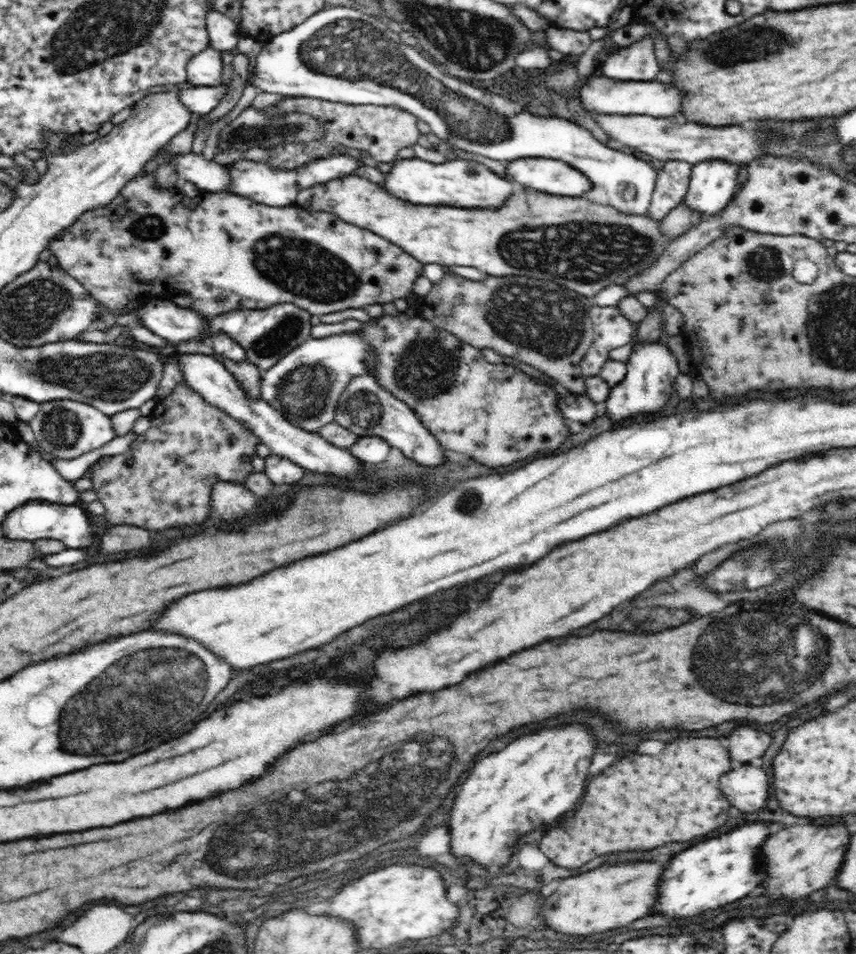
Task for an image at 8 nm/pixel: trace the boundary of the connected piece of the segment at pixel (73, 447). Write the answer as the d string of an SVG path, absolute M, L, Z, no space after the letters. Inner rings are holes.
M66 398L40 403L38 415L28 424L35 434L37 444L60 460L78 458L102 448L116 437L110 417L94 406Z

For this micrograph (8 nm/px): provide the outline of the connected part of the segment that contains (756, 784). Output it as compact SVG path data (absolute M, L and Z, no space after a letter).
M742 766L726 774L720 782L720 790L726 794L730 804L744 814L758 812L768 800L768 774L756 766Z

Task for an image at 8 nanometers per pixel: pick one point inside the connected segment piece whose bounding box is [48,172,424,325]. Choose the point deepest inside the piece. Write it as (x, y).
(232, 253)

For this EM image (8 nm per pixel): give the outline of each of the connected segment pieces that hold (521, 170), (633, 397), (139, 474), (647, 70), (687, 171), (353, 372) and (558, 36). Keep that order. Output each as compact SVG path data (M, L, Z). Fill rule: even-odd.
M518 158L505 162L507 178L522 188L558 196L582 196L592 189L590 179L572 166L552 158Z
M638 341L632 345L626 363L626 376L622 382L611 387L610 394L605 400L607 414L613 422L622 422L626 418L638 414L654 414L664 409L670 400L672 390L675 390L675 378L681 373L676 357L669 347L659 341Z
M183 380L176 384L176 387L170 395L162 400L158 400L154 410L149 415L150 425L147 431L140 435L130 444L130 448L122 454L116 456L102 457L92 465L92 474L88 474L93 484L92 490L96 493L97 500L100 500L105 507L104 516L113 525L130 524L130 526L140 526L146 530L162 530L162 528L176 528L176 526L192 526L198 524L202 520L206 520L208 516L212 516L212 486L218 482L234 482L243 484L246 476L252 474L254 467L250 457L256 455L256 446L260 444L258 437L254 433L248 431L244 425L232 416L229 416L226 411L222 411L218 407L206 402L193 388L190 388Z
M643 36L638 42L621 47L619 51L608 56L603 62L602 74L618 81L654 81L660 69L654 55L654 42L651 42L648 36Z
M672 160L657 170L655 187L652 191L652 201L649 209L651 218L661 221L674 208L684 202L693 165L685 161Z
M342 332L324 338L310 337L288 352L284 358L263 371L260 398L279 410L292 425L318 433L322 426L335 423L340 396L354 376L370 375L368 360L374 358L374 347L358 333Z
M552 27L546 31L546 41L548 47L558 50L564 56L579 56L589 49L593 41L588 35L588 31L579 31L570 28Z

